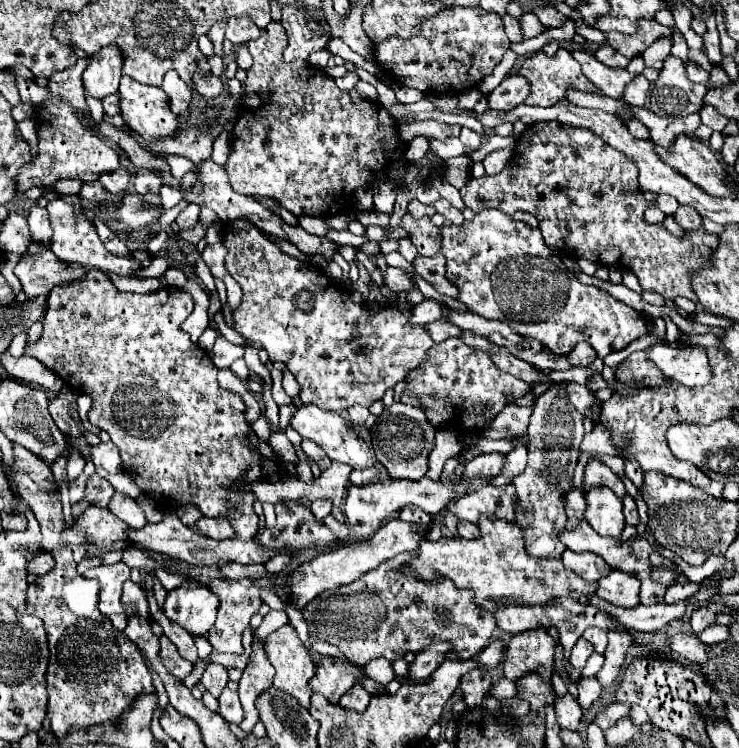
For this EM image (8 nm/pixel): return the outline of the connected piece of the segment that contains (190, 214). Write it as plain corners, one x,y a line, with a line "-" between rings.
189,204
185,210
179,212
179,216
177,216
175,222
177,222
177,226
181,230
187,230
187,228
193,228
195,226
197,218
199,218
199,206
197,204

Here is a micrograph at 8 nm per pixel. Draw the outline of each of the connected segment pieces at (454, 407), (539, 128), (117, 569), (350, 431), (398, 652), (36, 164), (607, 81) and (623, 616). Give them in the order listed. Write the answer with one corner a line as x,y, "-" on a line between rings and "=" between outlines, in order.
449,338
435,344
427,354
429,358
425,360
425,364
409,372
409,386
403,392
401,402
423,406
433,424
451,420
455,424
465,424
471,432
475,432
473,426
489,424
507,404
511,404
507,400
508,395
520,398
520,393
527,393
532,389
530,384
511,374
501,374
487,352
467,346
463,340
=
557,122
531,124
517,138
511,162
497,176
481,176
469,180
461,188
463,202
469,202
473,212
487,208
497,208
501,212
513,214
517,210
529,212
539,220
539,230
545,244
551,250
561,250
571,254
571,258
585,258
599,262
601,266
619,266
623,270
635,272
643,290
659,292
661,296
673,300
675,296
685,296
699,304
697,294
691,286
691,274
703,266
703,258
717,248
717,234
709,234
705,228
689,230
683,240
665,230
663,224
647,224
643,212
647,210
647,200
637,188
637,166
623,152
617,152
595,136
587,128
575,128
=
117,562
113,566
99,566
85,572
87,578
95,578
101,586
101,598
99,598
99,610
111,620
111,624
123,632
127,628
127,620
131,612
135,612
129,606
123,606
121,594
123,584
129,580
129,568
123,562
=
305,404
301,406
293,420
291,420
291,426
303,436
303,438
309,438
313,440
315,444
319,444
323,448
323,452
335,460
335,462
343,462
347,466
351,466
353,470
361,470
361,468
369,468
373,466
373,450
365,444
365,440
355,432
355,428
337,412
327,412
327,410
321,410
313,404
=
405,552
379,564
361,580
323,592
305,608
305,620
309,634
337,646
353,664
367,664
373,658
399,660
405,652
419,652
431,642
451,642
453,652
461,658
473,658
491,642
495,620
491,612
485,612
473,602
473,596
459,590
453,582
441,580
441,584
421,584
415,576
405,576
401,566
413,552
=
77,60
77,64
73,68
67,68
65,72
55,72
49,78
47,88
51,90
53,98
47,100
45,104
35,106
35,110
33,110
35,124
39,130
39,144
37,144
39,154
33,162
29,162
27,166
23,166
17,172
15,194
25,194
33,186
51,186
61,178
73,178
73,180
91,184
101,174
111,172
119,166
115,146
111,146
105,138
101,138
93,130
91,124
89,124
89,128
83,128
75,116
75,110
83,110
91,122
91,116
89,116
89,110
85,104
83,82
81,82
85,68
87,68
87,60
=
571,50
571,56
581,64
583,76
595,84
605,96
623,98
625,86
635,78
625,68
609,68
585,50
=
681,600
675,604
661,602
657,606
639,604
637,608
617,608
617,606
599,602
599,608
605,608
619,624
625,624
625,628
641,634
641,632
661,630
669,622
677,620
677,616
681,616
681,604
685,604
685,602

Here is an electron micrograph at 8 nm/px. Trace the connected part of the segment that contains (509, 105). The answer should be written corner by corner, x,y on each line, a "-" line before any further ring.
513,74
507,76
489,96
487,96
487,110
509,112
519,106
529,96
529,82
523,76

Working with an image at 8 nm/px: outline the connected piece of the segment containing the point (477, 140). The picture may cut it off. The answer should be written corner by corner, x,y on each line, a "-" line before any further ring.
461,128
461,134
459,134
459,140
461,140
461,142
463,142
465,146
473,148
473,150
477,150
477,148
479,148
479,144
481,144
481,136
479,136
477,132
469,130
469,128

